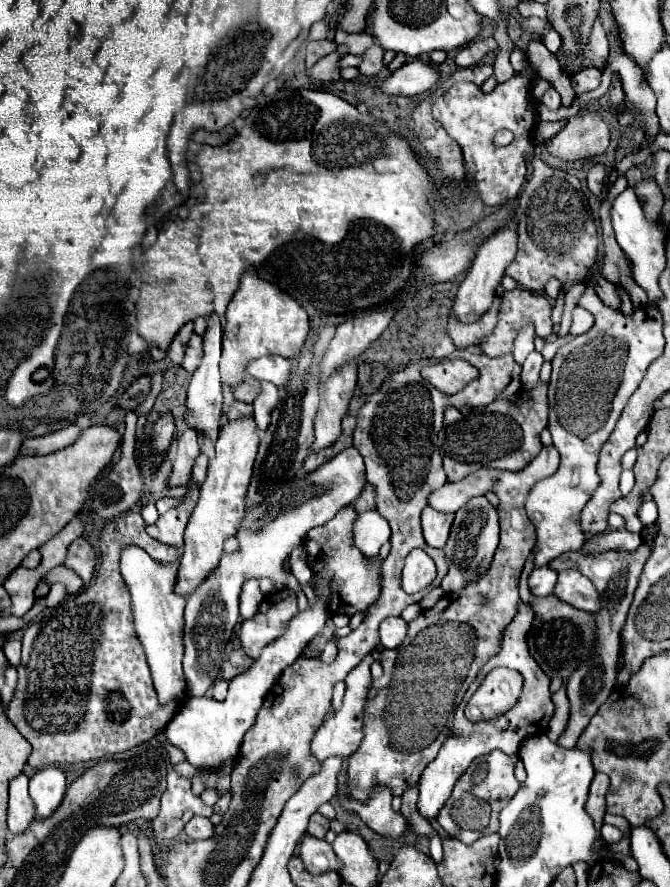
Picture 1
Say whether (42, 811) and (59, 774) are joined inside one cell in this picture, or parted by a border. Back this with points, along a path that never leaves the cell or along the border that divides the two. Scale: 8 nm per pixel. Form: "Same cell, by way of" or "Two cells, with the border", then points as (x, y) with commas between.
Same cell, by way of (52, 798)

